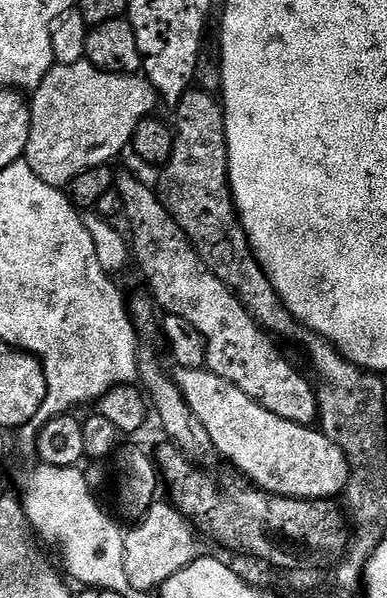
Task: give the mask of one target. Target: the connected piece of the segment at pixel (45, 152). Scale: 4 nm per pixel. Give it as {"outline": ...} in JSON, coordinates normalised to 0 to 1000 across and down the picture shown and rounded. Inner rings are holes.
{"outline":[[[222,99],[189,105],[186,109],[134,109],[127,120],[116,125],[116,132],[106,132],[106,139],[78,157],[75,174],[80,179],[80,211],[75,212],[75,239],[65,258],[65,273],[75,279],[85,279],[85,286],[96,293],[96,299],[106,299],[116,306],[145,313],[171,313],[186,299],[199,293],[209,293],[209,286],[230,286],[230,279],[251,279],[253,276],[274,276],[295,271],[315,258],[328,244],[341,241],[346,221],[354,219],[357,207],[370,201],[388,197],[403,186],[401,174],[413,174],[416,164],[390,142],[390,137],[367,125],[341,125],[333,122],[266,122],[251,112],[240,112]]]}

